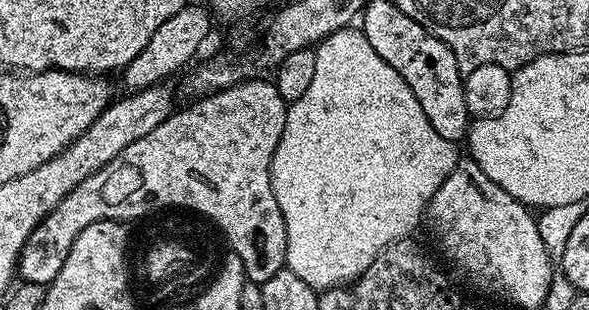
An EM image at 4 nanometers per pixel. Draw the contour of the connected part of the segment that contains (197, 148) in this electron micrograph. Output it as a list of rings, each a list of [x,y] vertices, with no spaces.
[[[248,77],[241,83],[235,83],[231,87],[226,87],[220,91],[215,91],[212,95],[204,95],[196,98],[192,107],[176,110],[165,121],[161,121],[161,125],[157,125],[157,129],[153,129],[153,133],[145,133],[145,137],[141,137],[141,141],[133,141],[133,145],[129,145],[125,149],[121,149],[121,153],[117,153],[117,157],[113,157],[113,161],[109,161],[109,165],[105,165],[101,169],[97,169],[97,173],[93,173],[89,177],[85,177],[85,181],[81,181],[81,185],[77,185],[63,200],[57,205],[57,209],[53,209],[44,217],[33,229],[33,233],[29,233],[29,237],[25,241],[25,245],[19,254],[19,265],[17,275],[20,280],[29,283],[42,283],[50,285],[57,277],[57,273],[61,273],[61,265],[65,265],[65,257],[69,257],[69,249],[73,249],[73,241],[77,241],[77,233],[81,233],[81,229],[85,229],[85,225],[93,225],[93,221],[101,221],[102,219],[117,219],[120,221],[138,221],[144,215],[149,215],[153,211],[160,209],[190,209],[196,215],[202,215],[205,219],[210,219],[216,227],[219,228],[222,238],[227,240],[227,244],[237,253],[237,257],[241,257],[243,262],[243,274],[250,282],[263,284],[269,281],[269,277],[273,277],[273,273],[284,270],[287,261],[287,230],[285,229],[285,221],[281,209],[277,205],[277,197],[273,193],[273,185],[271,184],[271,162],[273,161],[273,153],[277,149],[277,141],[281,141],[281,133],[285,129],[285,117],[287,116],[288,104],[281,97],[281,93],[277,93],[274,82],[267,83],[263,77]]]

